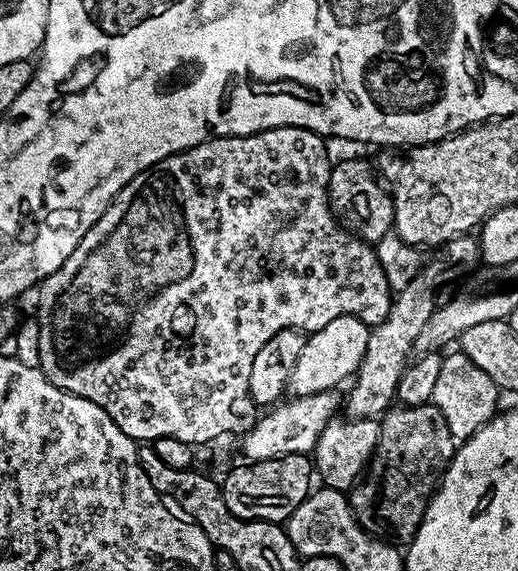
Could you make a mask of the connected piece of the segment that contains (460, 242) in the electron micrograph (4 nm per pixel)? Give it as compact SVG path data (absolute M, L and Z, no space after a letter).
M468 233L448 240L436 254L434 259L427 260L421 266L419 273L405 289L393 296L386 319L369 330L363 361L360 362L355 378L351 380L352 388L348 395L346 391L347 418L379 420L393 406L398 381L409 362L412 344L434 311L436 293L444 286L457 282L456 279L465 278L481 260L479 240Z

